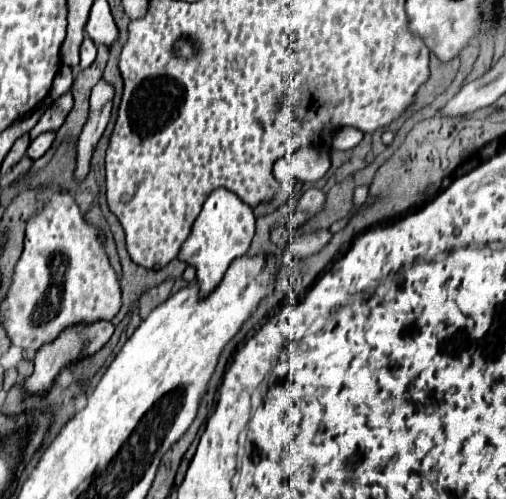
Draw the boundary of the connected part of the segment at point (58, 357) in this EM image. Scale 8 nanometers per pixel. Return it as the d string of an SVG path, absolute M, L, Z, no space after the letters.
M96 320L96 322L88 322L88 324L80 324L80 326L68 326L64 332L58 334L56 340L44 344L38 348L36 356L34 356L34 374L30 378L26 378L26 390L28 392L46 392L54 378L58 376L58 372L68 366L70 362L78 360L78 358L84 358L84 356L90 356L94 354L96 350L100 350L112 336L114 332L114 324L110 320Z

